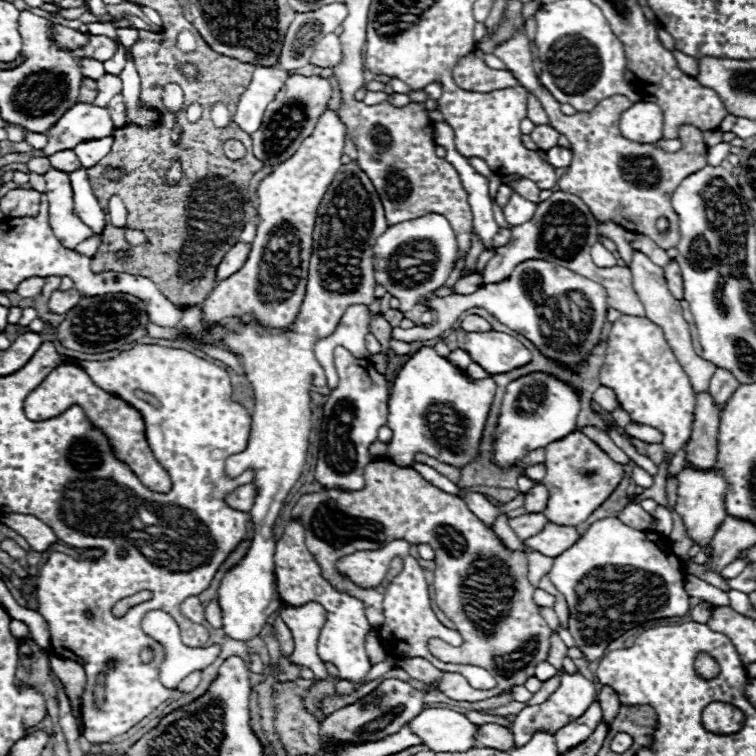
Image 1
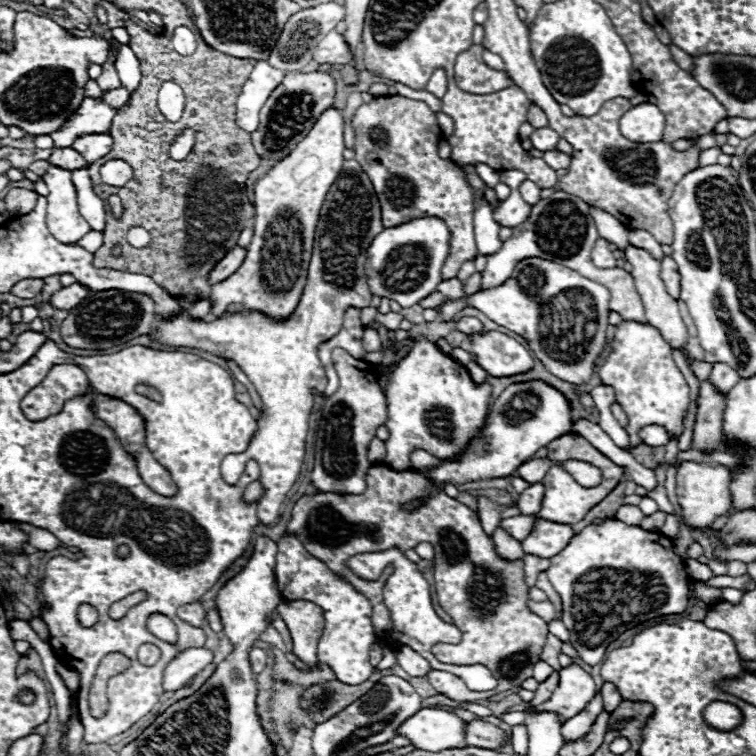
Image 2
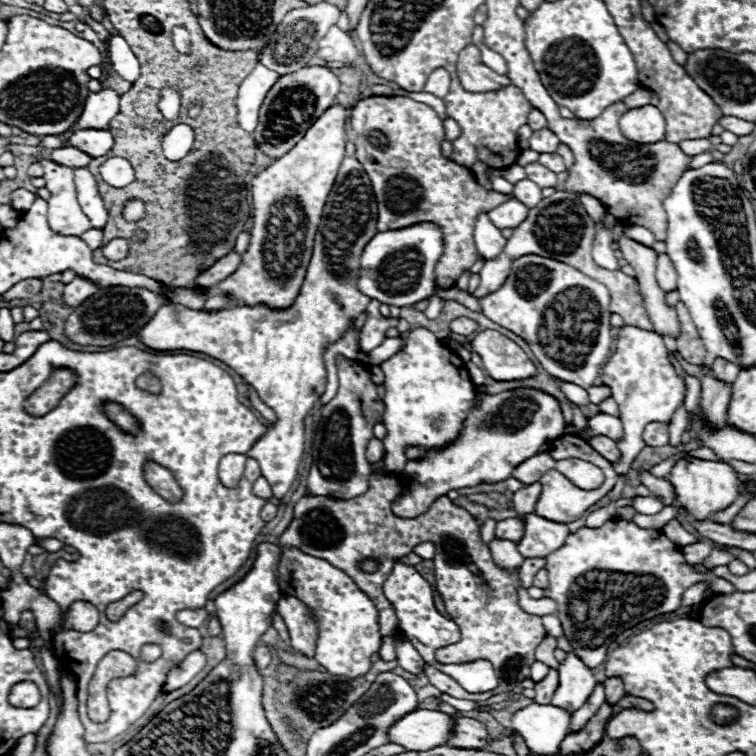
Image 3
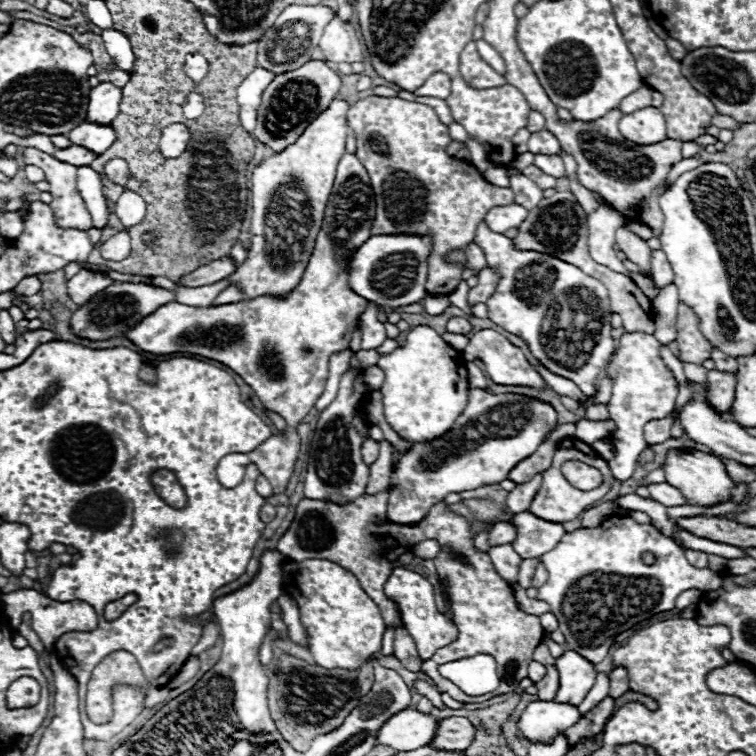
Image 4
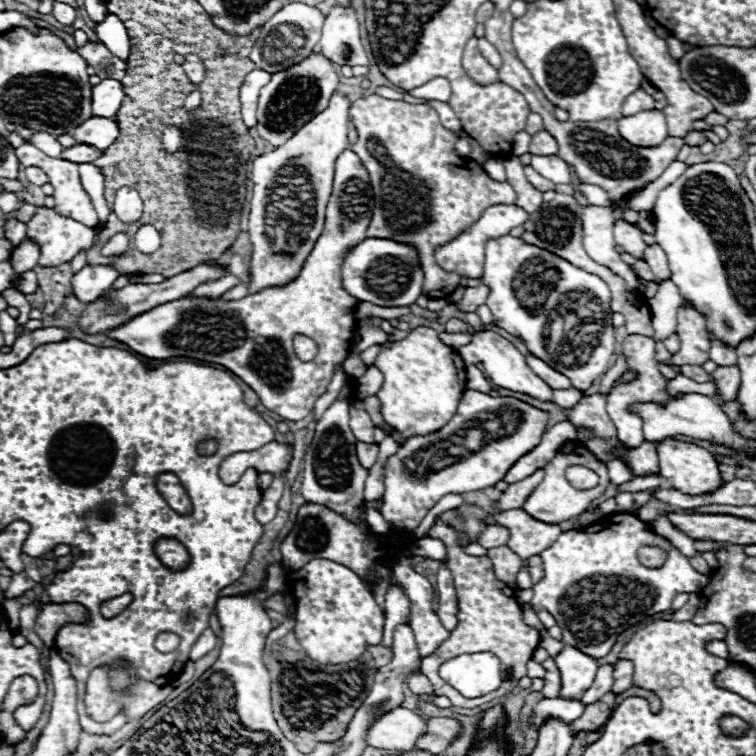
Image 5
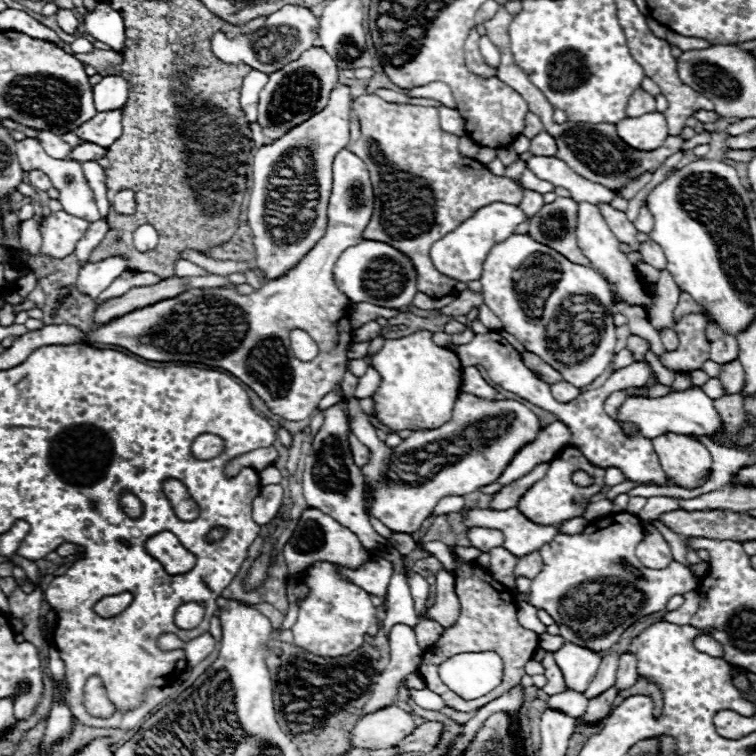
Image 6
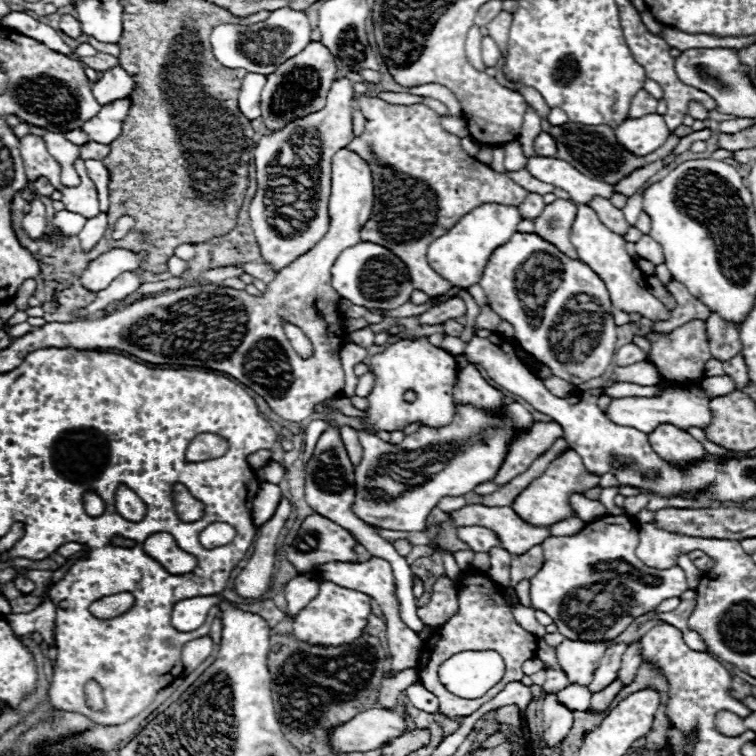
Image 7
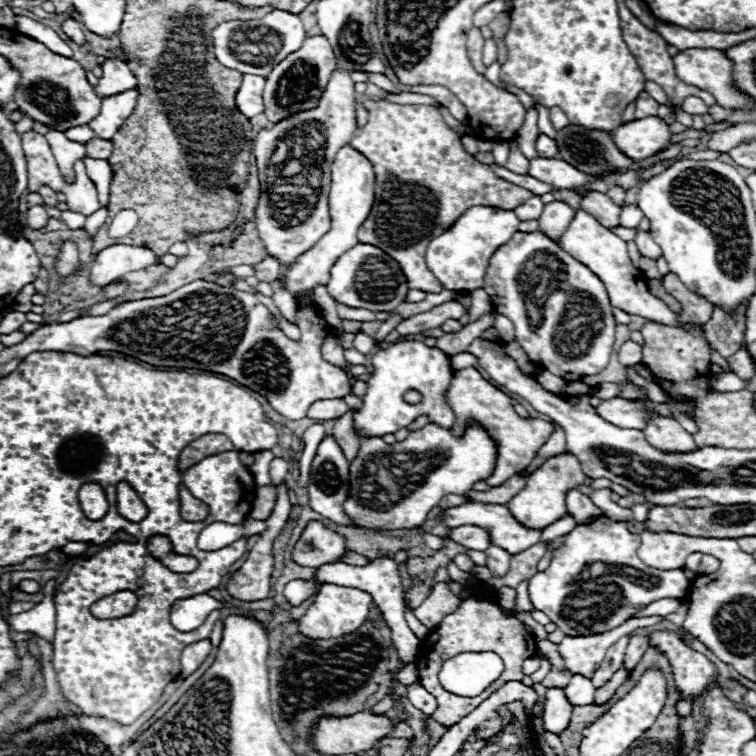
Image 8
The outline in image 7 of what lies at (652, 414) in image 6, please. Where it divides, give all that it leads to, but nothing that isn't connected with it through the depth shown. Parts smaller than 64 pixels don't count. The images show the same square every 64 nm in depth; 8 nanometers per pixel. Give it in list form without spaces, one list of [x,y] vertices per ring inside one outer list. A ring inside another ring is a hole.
[[[666,388],[664,396],[660,396],[660,398],[638,398],[638,396],[614,398],[612,404],[608,404],[608,408],[604,412],[606,412],[606,416],[610,416],[610,420],[614,420],[614,424],[638,428],[640,432],[646,432],[646,434],[664,422],[670,422],[682,430],[686,430],[688,426],[704,428],[704,426],[708,426],[708,422],[712,418],[710,410],[708,410],[708,396],[702,388],[692,388],[692,390]]]

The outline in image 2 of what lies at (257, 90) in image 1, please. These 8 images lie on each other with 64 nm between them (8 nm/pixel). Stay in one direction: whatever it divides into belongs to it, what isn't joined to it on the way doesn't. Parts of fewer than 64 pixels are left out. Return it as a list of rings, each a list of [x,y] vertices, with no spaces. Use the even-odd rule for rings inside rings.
[[[262,60],[256,62],[252,74],[248,76],[236,100],[236,124],[242,130],[252,134],[258,128],[260,108],[268,100],[270,92],[282,82],[282,78],[284,78],[282,70],[276,70]]]

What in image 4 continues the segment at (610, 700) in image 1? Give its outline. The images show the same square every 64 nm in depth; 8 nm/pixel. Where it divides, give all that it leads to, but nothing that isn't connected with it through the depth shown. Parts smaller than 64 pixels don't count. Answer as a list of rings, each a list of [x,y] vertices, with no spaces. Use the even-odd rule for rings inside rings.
[[[616,666],[610,672],[610,692],[608,694],[612,698],[618,698],[628,690],[630,690],[630,686],[628,686],[628,670],[624,666]]]

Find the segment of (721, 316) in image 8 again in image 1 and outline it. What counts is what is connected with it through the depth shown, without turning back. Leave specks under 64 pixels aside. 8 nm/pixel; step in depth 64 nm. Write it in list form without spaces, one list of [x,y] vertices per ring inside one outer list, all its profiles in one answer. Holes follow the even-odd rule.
[[[716,368],[714,376],[710,378],[710,394],[716,404],[724,406],[724,402],[732,396],[732,392],[738,388],[738,380],[732,372],[726,372],[724,368]]]

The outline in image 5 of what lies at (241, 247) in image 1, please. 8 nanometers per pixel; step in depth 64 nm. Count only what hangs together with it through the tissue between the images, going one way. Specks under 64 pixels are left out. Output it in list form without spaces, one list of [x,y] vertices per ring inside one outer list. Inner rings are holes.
[[[200,264],[196,266],[194,270],[190,272],[182,272],[174,278],[168,278],[164,280],[162,284],[130,284],[122,290],[114,290],[114,292],[104,292],[104,296],[100,296],[98,300],[90,302],[86,312],[82,314],[80,318],[80,328],[86,330],[86,332],[106,332],[158,304],[164,304],[164,302],[172,302],[172,300],[178,300],[186,294],[190,294],[198,284],[202,282],[208,282],[208,280],[216,280],[216,278],[222,278],[226,272],[222,268],[216,268],[216,266],[208,266],[208,264]]]

